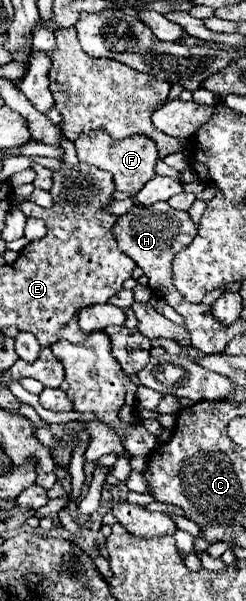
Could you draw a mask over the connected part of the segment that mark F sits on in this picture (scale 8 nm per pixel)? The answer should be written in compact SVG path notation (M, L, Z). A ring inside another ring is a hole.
M89 132L87 136L77 138L75 150L77 150L79 162L85 162L85 164L94 165L101 170L111 172L115 190L131 192L131 194L139 192L143 188L143 184L155 176L155 160L159 158L157 148L153 146L153 140L149 140L145 136L115 140L115 138L107 136L105 132ZM91 138L105 138L105 140L99 142L99 140L91 140Z

